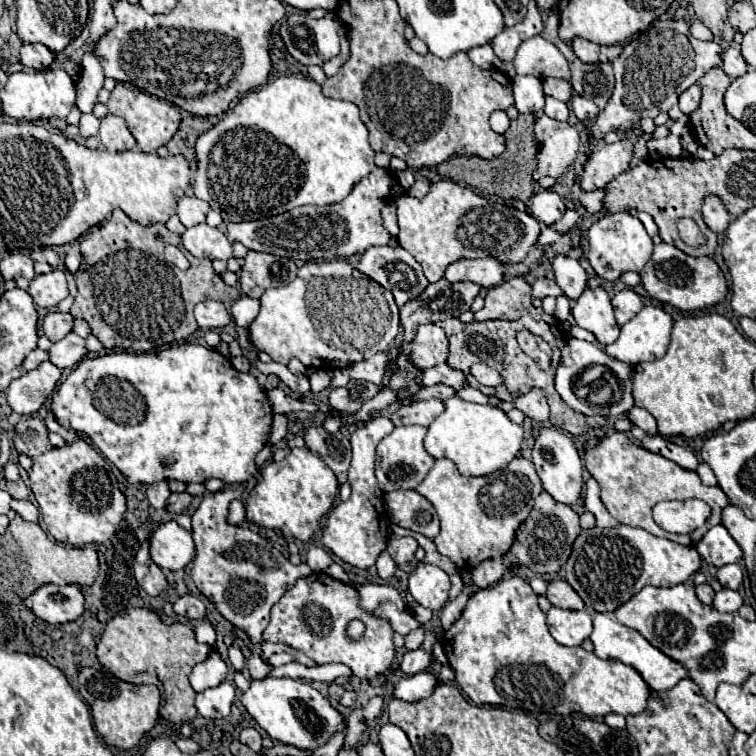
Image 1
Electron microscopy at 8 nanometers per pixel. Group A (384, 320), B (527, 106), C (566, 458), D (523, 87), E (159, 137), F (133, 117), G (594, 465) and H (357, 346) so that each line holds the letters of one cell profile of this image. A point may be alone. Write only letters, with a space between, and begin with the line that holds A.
A H
B D
C
E F
G

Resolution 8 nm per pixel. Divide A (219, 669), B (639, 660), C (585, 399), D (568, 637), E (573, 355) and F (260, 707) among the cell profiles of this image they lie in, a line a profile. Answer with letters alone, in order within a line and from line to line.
A
B
C E
D
F

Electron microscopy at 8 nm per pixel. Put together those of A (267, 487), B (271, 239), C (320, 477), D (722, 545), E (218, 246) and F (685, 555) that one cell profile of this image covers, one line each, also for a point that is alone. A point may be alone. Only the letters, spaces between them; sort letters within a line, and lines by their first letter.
A C
B
D
E
F

